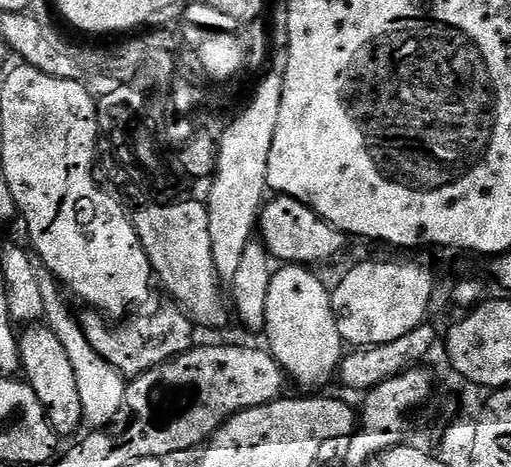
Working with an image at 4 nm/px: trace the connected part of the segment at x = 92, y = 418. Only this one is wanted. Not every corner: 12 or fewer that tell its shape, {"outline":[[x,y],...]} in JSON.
{"outline":[[42,277],[44,323],[76,371],[83,422],[123,412],[127,378],[88,343],[55,277]]}

